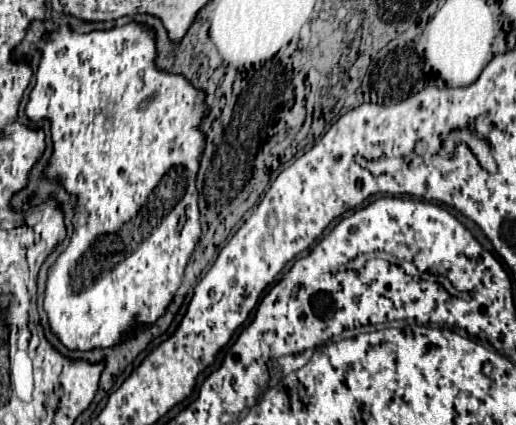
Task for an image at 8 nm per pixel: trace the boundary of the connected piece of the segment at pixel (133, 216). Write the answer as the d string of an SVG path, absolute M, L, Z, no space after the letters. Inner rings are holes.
M129 22L129 24L123 24L123 26L115 26L115 28L111 28L111 30L93 30L93 32L87 32L87 34L75 34L69 26L63 26L63 28L59 28L59 30L53 30L53 32L47 32L47 34L43 34L41 36L41 42L43 42L43 48L41 48L41 60L39 60L39 66L37 66L37 72L35 72L35 86L33 86L33 90L29 92L29 102L27 102L27 106L25 106L25 114L27 114L27 118L31 120L31 122L39 122L39 120L47 120L49 124L51 124L51 142L53 142L53 154L51 154L51 160L47 160L47 164L45 164L45 168L43 168L43 174L45 174L45 178L49 178L49 180L55 180L55 178L59 178L59 184L71 194L71 196L75 196L75 200L77 200L77 204L79 206L83 206L85 208L85 214L87 214L87 218L85 218L85 224L83 226L75 226L73 228L73 232L77 230L77 238L73 238L71 236L71 242L67 244L67 248L57 256L57 260L49 266L49 270L47 270L47 286L45 286L45 300L43 300L43 310L45 310L45 314L47 314L47 320L49 320L49 328L51 328L51 332L61 340L61 344L63 346L67 346L67 350L81 350L81 352L89 352L89 350L95 350L95 348L113 348L113 346L117 346L117 344L121 344L123 340L127 340L127 338L133 338L135 336L135 332L137 332L137 326L139 326L139 332L145 328L145 326L153 326L163 314L165 314L165 310L169 308L169 304L171 304L171 300L173 300L173 296L175 296L175 292L179 290L179 286L181 286L181 280L183 280L183 272L185 272L185 268L187 268L187 264L189 264L189 260L191 260L191 254L193 254L193 250L195 250L195 246L197 246L197 242L199 242L199 238L201 238L201 224L199 224L199 218L201 218L201 214L199 214L199 192L197 192L197 172L199 172L199 162L201 162L201 158L203 158L203 152L205 152L205 134L201 132L201 120L203 120L203 116L207 116L209 114L209 108L207 108L207 104L205 104L205 98L207 98L207 94L205 92L201 92L201 90L197 90L183 74L171 74L171 72L165 72L165 70L161 70L161 68L157 68L157 62L155 62L155 58L157 58L157 48L155 48L155 34L147 28L147 26L143 26L143 24L139 24L139 22ZM101 110L101 116L105 116L105 122L101 124L101 128L93 128L93 120L98 121L99 118L95 119L95 113L99 114Z

